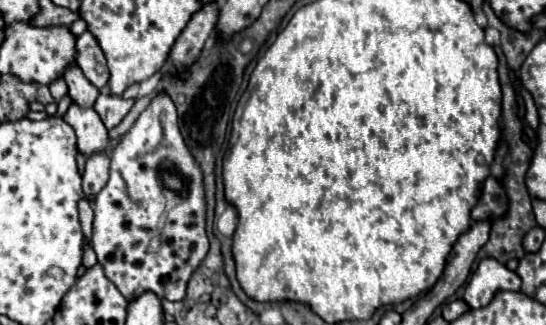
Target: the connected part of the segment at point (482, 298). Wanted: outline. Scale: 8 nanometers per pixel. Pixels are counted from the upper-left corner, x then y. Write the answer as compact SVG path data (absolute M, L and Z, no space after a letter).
M482 259L478 269L470 275L462 299L468 303L468 307L480 309L490 303L496 291L504 289L520 291L520 277L498 259Z

